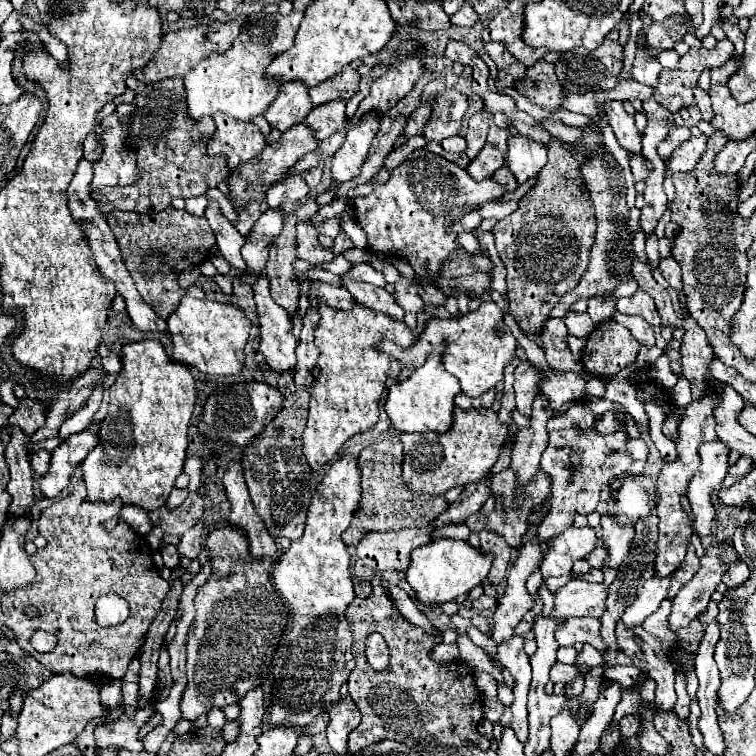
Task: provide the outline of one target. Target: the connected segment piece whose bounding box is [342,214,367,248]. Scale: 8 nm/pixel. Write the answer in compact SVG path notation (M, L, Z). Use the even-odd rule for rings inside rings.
M351 214L342 217L342 224L344 232L350 237L350 239L352 239L352 242L357 248L367 247L366 234Z

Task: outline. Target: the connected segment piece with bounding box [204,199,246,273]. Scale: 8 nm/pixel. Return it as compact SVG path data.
M208 199L208 205L206 205L206 213L204 217L208 219L214 235L216 235L216 243L218 243L218 249L222 251L224 259L234 267L234 269L240 269L246 273L246 263L240 255L240 249L244 245L244 237L236 231L236 227L222 215L220 211L220 205L218 201L214 199Z

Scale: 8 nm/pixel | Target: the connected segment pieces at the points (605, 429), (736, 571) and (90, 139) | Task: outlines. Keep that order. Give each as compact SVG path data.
M604 413L602 417L600 417L600 421L596 423L596 427L594 427L598 433L616 433L616 431L626 431L626 425L624 423L620 423L620 421L616 421L616 417L614 417L614 413Z
M740 561L738 565L734 565L734 567L722 577L722 583L724 583L726 587L738 587L738 585L742 585L742 583L748 579L748 575L750 575L748 567Z
M90 133L84 141L84 159L94 163L96 159L100 159L100 151L102 151L102 147L96 143L96 135Z

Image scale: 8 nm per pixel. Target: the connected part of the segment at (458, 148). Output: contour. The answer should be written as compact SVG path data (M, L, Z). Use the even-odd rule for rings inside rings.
M454 135L454 137L448 137L444 141L440 141L442 149L444 151L450 151L450 153L462 153L466 149L466 139L460 137L460 135Z

